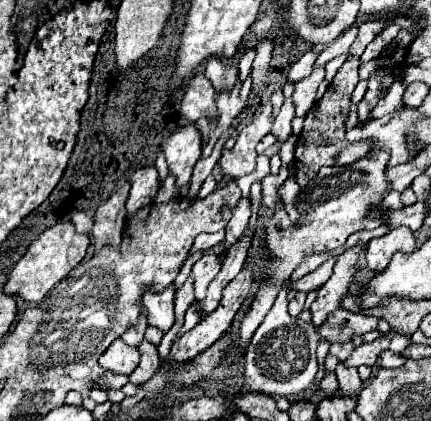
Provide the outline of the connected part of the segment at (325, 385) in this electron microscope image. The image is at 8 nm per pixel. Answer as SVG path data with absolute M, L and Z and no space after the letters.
M325 372L323 378L324 379L320 383L320 389L327 395L334 394L339 389L336 374L334 372Z

